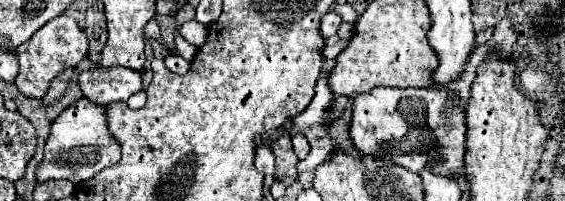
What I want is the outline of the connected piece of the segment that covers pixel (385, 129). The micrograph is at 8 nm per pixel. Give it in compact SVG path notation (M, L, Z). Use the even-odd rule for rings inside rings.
M503 19L494 30L491 38L482 45L475 45L469 61L465 65L465 73L451 83L451 89L389 89L379 87L371 93L363 93L353 101L353 123L351 123L351 139L361 155L377 155L391 157L397 165L403 165L411 171L431 169L435 175L453 175L465 177L465 109L470 97L471 83L475 78L475 69L479 61L485 57L487 49L497 47L498 54L505 58L510 54L517 39L517 31L510 19ZM449 93L459 97L457 105L449 107Z

